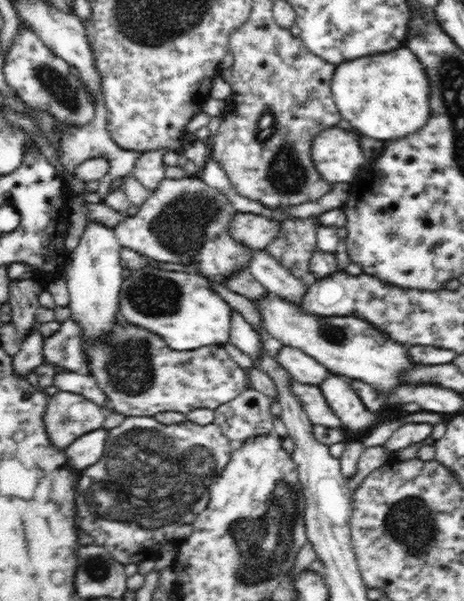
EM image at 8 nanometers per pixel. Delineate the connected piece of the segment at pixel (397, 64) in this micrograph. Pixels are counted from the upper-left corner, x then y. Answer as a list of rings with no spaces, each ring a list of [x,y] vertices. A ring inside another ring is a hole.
[[[405,46],[394,48],[393,51],[388,51],[383,55],[367,55],[361,59],[350,59],[337,64],[331,87],[333,100],[342,118],[349,121],[354,130],[373,139],[389,142],[405,138],[421,130],[432,113],[432,109],[429,108],[428,75],[420,59]]]

